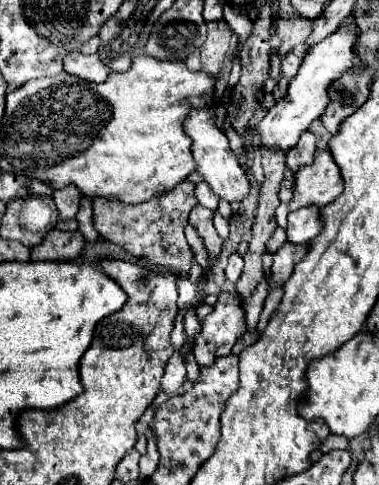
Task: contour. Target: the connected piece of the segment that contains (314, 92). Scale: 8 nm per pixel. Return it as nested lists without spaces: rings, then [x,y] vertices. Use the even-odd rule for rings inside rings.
[[[350,19],[346,25],[336,29],[330,37],[320,41],[318,45],[312,45],[298,69],[298,75],[290,81],[286,97],[280,99],[276,105],[272,105],[266,111],[266,117],[256,123],[256,131],[260,135],[260,145],[288,151],[294,147],[300,139],[300,135],[310,127],[310,123],[326,111],[326,105],[330,103],[330,97],[326,89],[330,89],[330,83],[334,83],[342,71],[354,69],[358,65],[358,57],[354,57],[354,41],[358,39],[358,29],[354,29],[354,21]]]

